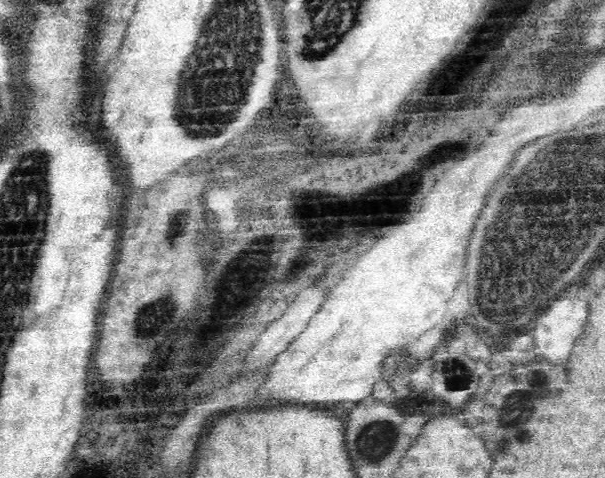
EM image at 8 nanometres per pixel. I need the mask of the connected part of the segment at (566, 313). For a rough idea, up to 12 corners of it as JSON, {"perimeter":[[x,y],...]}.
{"perimeter":[[563,299],[533,324],[537,359],[566,366],[588,300]]}

